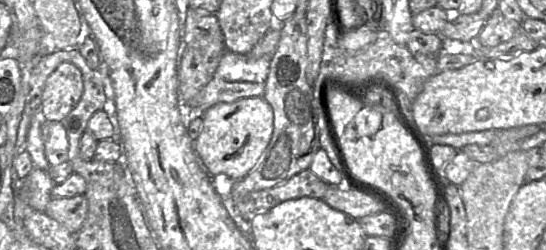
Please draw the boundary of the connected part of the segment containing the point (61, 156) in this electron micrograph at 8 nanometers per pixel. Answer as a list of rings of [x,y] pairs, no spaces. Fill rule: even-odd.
[[[44,120],[41,126],[49,168],[68,161],[68,137],[62,122]]]

